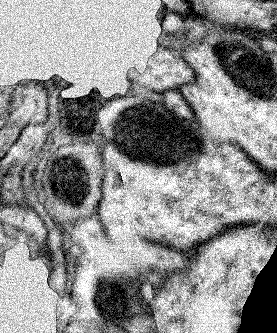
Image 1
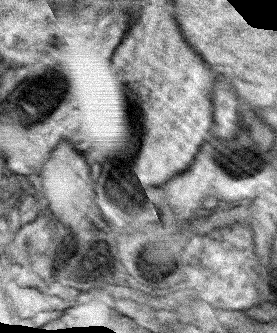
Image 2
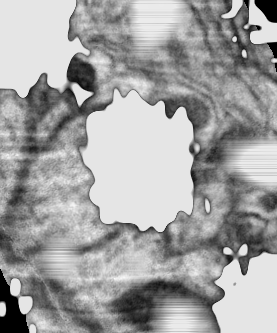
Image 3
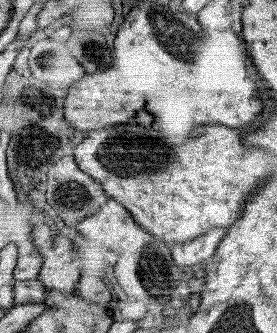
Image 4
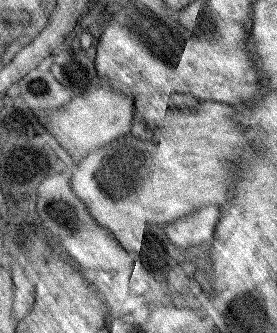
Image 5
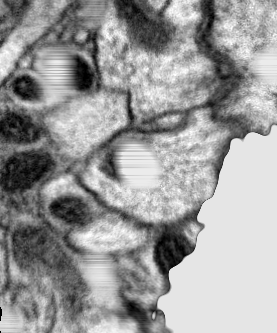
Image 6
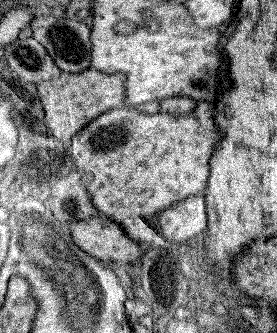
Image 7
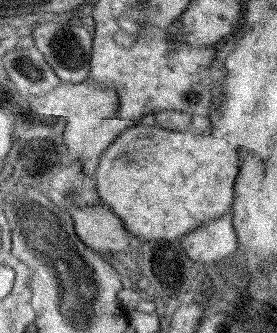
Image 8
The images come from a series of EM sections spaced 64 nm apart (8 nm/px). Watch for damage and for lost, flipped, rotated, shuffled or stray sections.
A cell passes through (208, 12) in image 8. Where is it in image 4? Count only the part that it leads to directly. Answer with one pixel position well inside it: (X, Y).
(215, 14)

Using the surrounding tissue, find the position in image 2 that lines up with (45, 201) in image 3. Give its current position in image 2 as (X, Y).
(161, 55)

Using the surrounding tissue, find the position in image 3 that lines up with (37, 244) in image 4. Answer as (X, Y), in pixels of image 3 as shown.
(191, 47)

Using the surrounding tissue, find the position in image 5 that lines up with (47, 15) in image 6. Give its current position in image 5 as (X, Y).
(67, 21)

